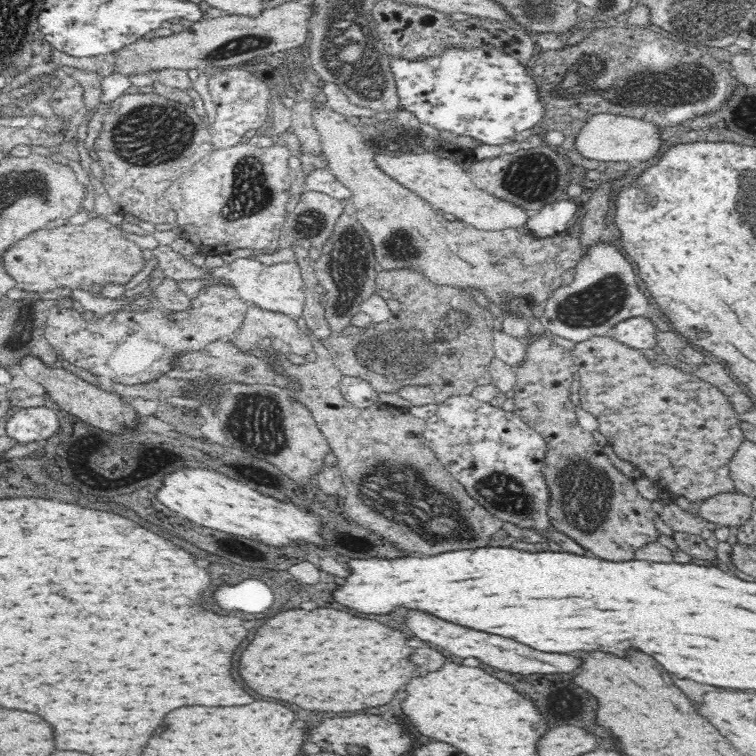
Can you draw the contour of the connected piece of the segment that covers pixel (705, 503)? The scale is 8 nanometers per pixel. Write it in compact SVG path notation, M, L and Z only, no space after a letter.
M737 489L718 492L699 502L698 515L720 527L734 528L744 524L752 514L753 497Z

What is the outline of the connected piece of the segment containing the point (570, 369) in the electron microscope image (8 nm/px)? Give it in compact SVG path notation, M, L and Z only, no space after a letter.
M551 335L537 340L528 339L524 345L524 360L514 366L516 384L512 397L514 407L512 412L534 430L538 431L548 450L544 454L544 468L542 475L548 485L548 517L552 528L570 536L580 546L590 550L594 557L607 561L624 562L634 559L634 552L658 538L658 529L654 525L654 510L651 502L640 495L634 485L634 480L623 474L623 470L614 466L608 454L604 453L604 446L598 445L591 432L584 430L577 422L575 406L570 396L570 384L577 373L571 351L558 345Z

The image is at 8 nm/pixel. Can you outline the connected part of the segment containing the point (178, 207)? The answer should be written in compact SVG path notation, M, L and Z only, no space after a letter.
M252 143L236 144L224 158L218 158L218 150L212 152L204 164L202 172L206 174L200 188L200 162L184 172L166 192L166 200L172 204L172 210L178 214L180 228L184 230L184 238L194 244L195 248L207 251L209 254L224 254L236 248L252 248L258 251L275 251L280 247L281 232L286 217L286 205L290 198L290 168L288 158L291 153L276 144L271 148L258 148Z

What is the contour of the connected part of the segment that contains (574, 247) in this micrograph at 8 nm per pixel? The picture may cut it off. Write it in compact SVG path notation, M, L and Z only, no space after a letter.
M325 104L312 115L327 166L350 190L348 199L352 201L357 221L370 237L379 268L419 268L435 285L480 288L498 305L500 300L522 296L532 304L532 314L540 317L548 294L563 286L562 275L578 266L583 254L581 241L565 232L544 238L535 237L526 226L486 232L461 220L450 221L438 216L425 198L386 175L376 165L376 154L366 141L364 129L350 124L345 115L335 113Z

